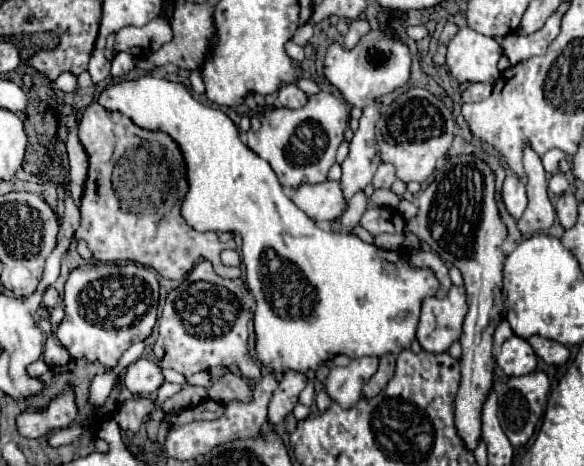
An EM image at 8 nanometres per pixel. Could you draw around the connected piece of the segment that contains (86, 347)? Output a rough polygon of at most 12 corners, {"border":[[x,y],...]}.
{"border":[[90,263],[56,337],[114,369],[156,323],[156,273]]}

